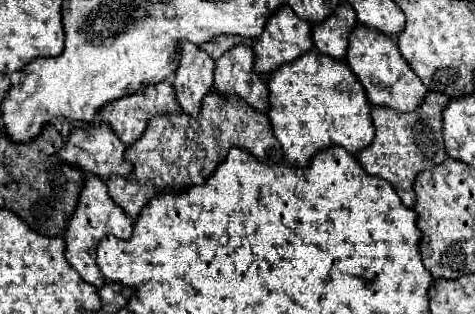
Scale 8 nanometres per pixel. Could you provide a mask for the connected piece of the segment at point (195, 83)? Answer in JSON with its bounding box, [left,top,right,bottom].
[174,42,214,118]

